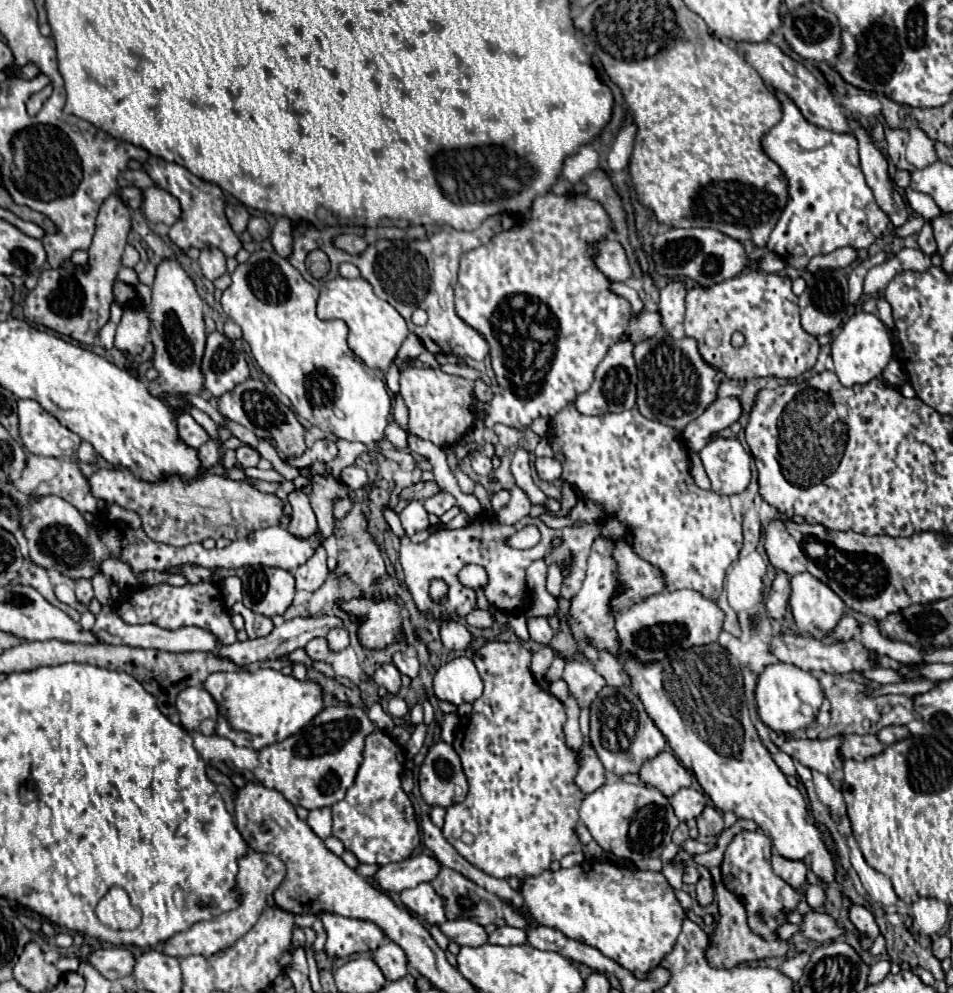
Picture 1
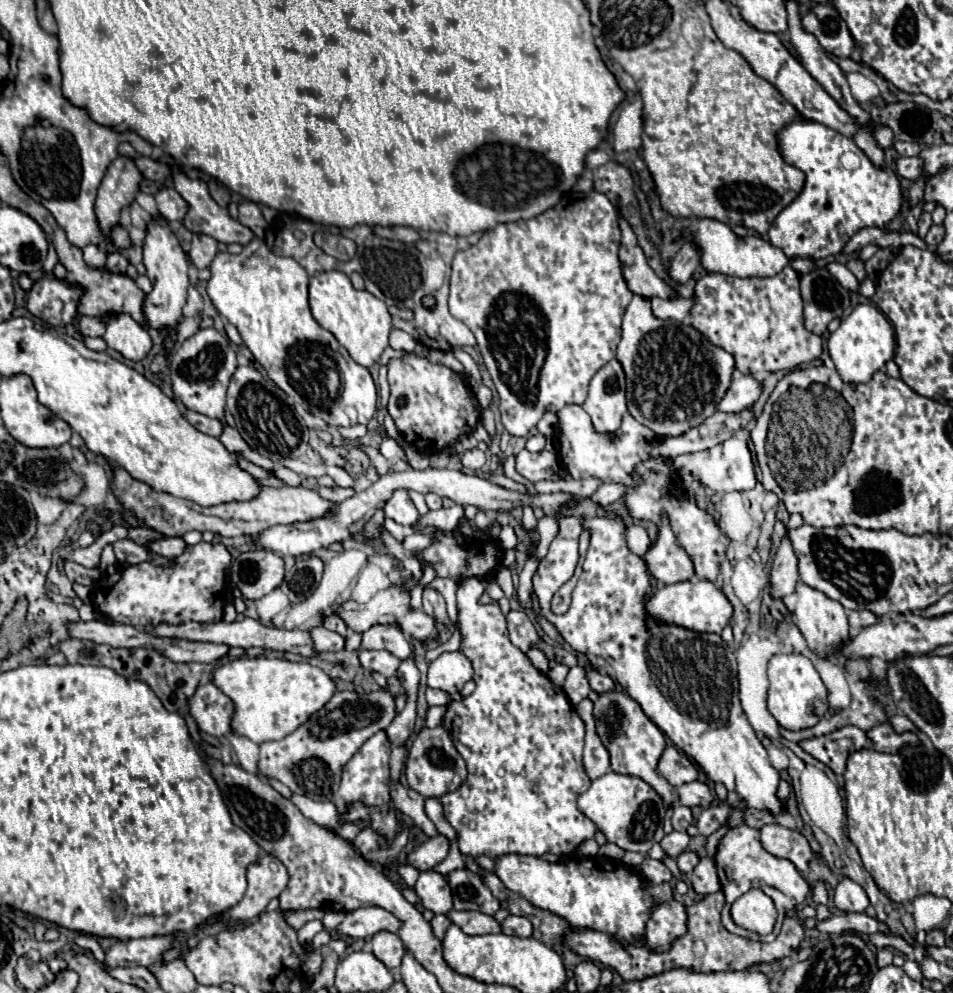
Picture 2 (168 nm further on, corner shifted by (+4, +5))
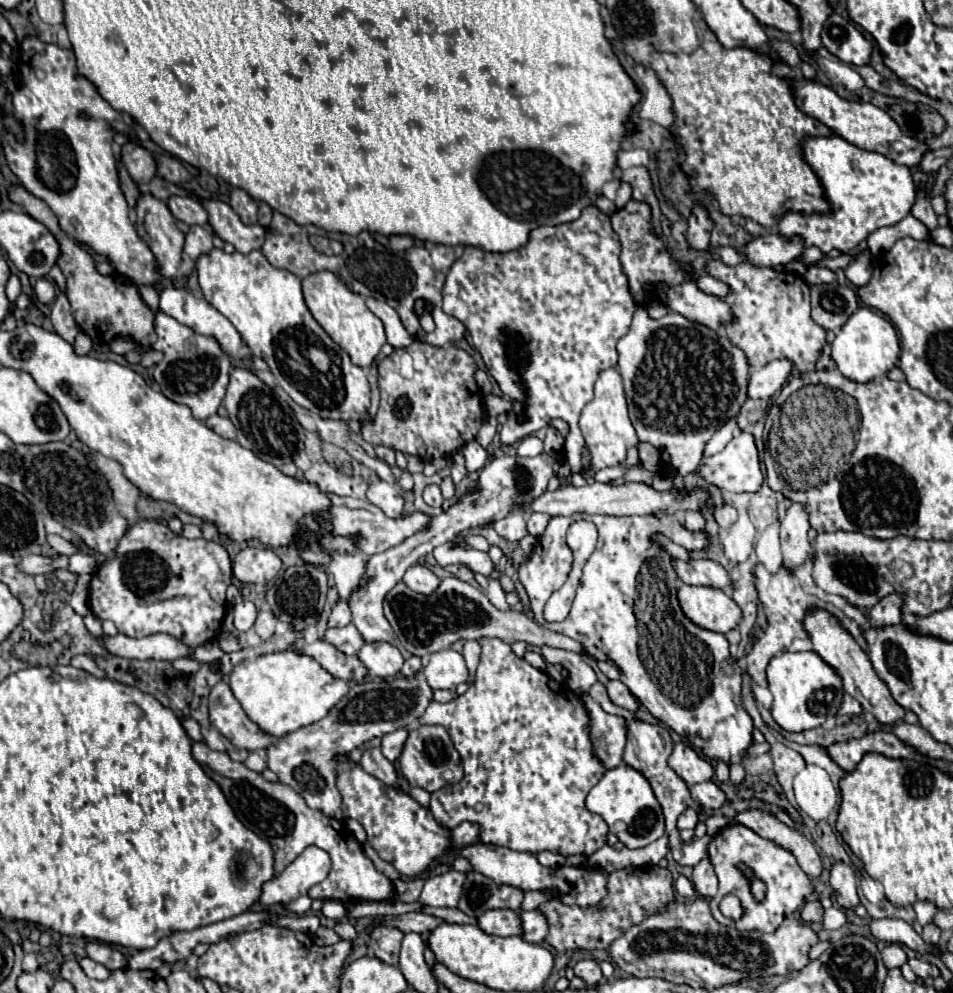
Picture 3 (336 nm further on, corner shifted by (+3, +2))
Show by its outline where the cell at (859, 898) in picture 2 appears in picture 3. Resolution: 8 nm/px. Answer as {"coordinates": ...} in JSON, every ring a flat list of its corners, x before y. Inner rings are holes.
{"coordinates":[[833,863,831,869,831,887,835,891,835,901,843,909,855,909,861,901,857,895,857,879,849,865]]}

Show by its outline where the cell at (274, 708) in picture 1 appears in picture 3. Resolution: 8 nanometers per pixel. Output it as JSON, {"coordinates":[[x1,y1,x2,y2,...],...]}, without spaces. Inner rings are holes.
{"coordinates":[[291,649,239,663,229,675,229,687,247,717,257,723,261,731,273,737,283,737,323,719,329,709,349,691,345,681,327,673,315,659,297,655]]}

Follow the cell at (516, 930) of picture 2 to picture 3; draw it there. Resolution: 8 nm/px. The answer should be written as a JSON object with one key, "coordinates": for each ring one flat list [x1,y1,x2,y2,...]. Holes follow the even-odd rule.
{"coordinates":[[521,911,521,929,523,939,529,943,541,943,547,935,547,921,539,911]]}

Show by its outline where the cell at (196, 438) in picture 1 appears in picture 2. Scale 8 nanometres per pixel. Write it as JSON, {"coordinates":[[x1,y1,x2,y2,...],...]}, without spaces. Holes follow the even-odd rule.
{"coordinates":[[186,412,184,414,186,418,188,418,188,422,192,424,192,426,196,426,200,432,204,432,204,434,210,434,210,436,220,436,222,434,222,428,224,428,224,424,220,422,220,420,216,420,216,418,208,418,208,416,204,416,204,414,198,414,198,412]]}

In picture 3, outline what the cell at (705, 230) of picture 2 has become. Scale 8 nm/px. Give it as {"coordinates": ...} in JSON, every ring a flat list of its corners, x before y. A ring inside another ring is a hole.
{"coordinates":[[777,233,755,237,749,243,745,243,745,247,741,249,741,253,747,257,747,261,753,263,755,267,787,265,803,251,805,251,805,247,799,237,783,239]]}

